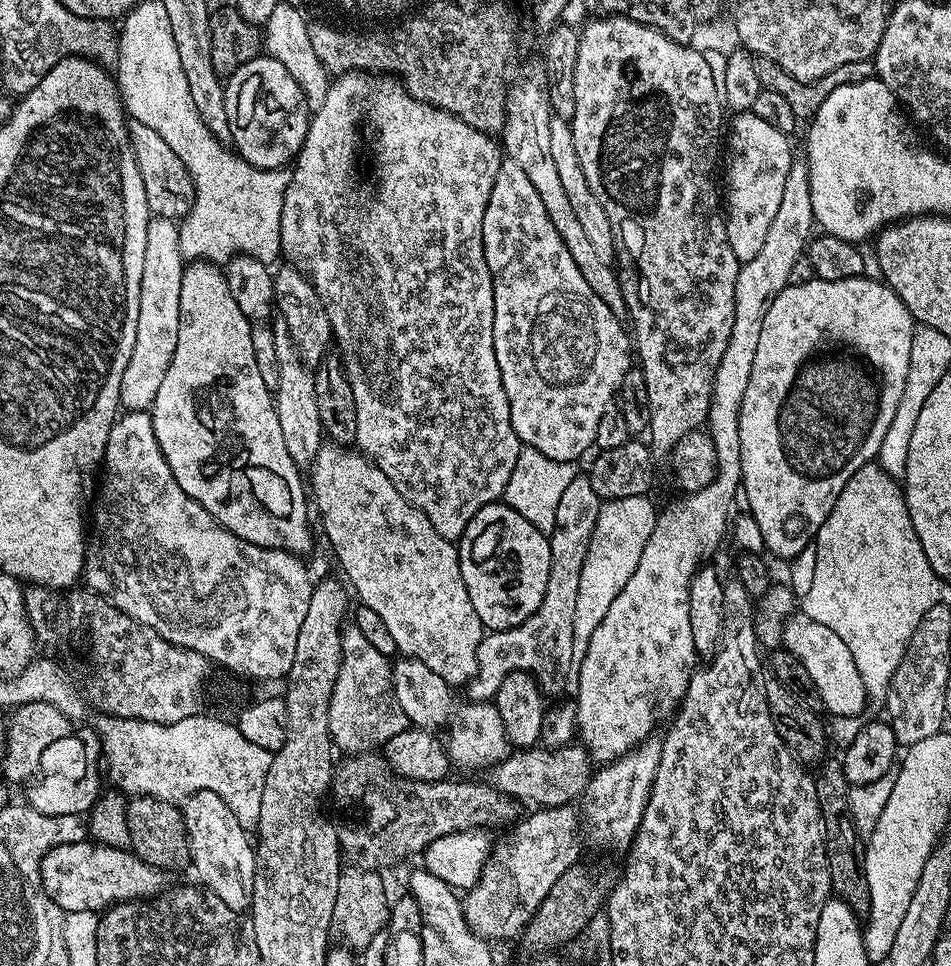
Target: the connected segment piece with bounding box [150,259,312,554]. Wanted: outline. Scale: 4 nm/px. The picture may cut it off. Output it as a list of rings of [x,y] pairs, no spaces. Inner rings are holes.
[[[198,259],[195,262],[189,263],[185,267],[182,274],[182,294],[180,295],[180,313],[178,314],[178,346],[174,350],[174,358],[170,358],[170,370],[166,370],[166,378],[162,378],[162,386],[158,390],[158,398],[154,398],[150,409],[152,425],[154,426],[154,438],[158,438],[158,446],[162,450],[162,454],[166,458],[166,462],[170,466],[170,470],[174,474],[174,478],[178,478],[178,486],[182,486],[182,490],[186,490],[186,494],[190,494],[190,498],[194,498],[194,502],[198,502],[207,510],[217,522],[226,530],[230,530],[238,538],[242,538],[246,542],[254,542],[254,546],[262,546],[263,548],[281,548],[284,552],[293,554],[305,554],[312,548],[312,532],[308,529],[308,508],[310,512],[310,500],[306,495],[306,484],[300,481],[302,476],[301,469],[296,467],[294,458],[290,458],[290,453],[286,450],[286,442],[282,438],[282,430],[278,426],[278,414],[276,413],[276,401],[274,392],[268,389],[262,382],[262,375],[258,370],[258,361],[254,352],[254,338],[252,337],[253,321],[249,320],[248,315],[240,309],[238,302],[234,302],[234,294],[230,294],[230,286],[228,285],[227,275],[223,271],[220,272],[214,266],[215,263],[209,262],[207,259]]]

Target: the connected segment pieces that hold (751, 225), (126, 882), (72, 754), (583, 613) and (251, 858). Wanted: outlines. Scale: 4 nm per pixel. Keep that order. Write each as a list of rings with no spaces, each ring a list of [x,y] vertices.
[[[752,111],[738,112],[731,117],[732,129],[726,132],[726,160],[728,156],[728,192],[726,188],[726,234],[730,250],[743,262],[758,254],[770,222],[782,199],[786,174],[794,159],[789,137],[774,130],[770,122],[762,122]]]
[[[79,840],[77,844],[54,846],[42,858],[40,863],[40,887],[64,913],[95,912],[103,913],[113,904],[123,904],[126,900],[147,900],[165,891],[165,873],[161,869],[150,866],[145,860],[139,860],[136,853],[122,848],[113,848],[111,844]]]
[[[72,736],[69,740],[58,741],[57,744],[51,742],[44,744],[38,779],[28,792],[27,803],[31,807],[51,816],[74,814],[83,817],[84,812],[93,811],[92,803],[100,796],[100,780],[96,777],[96,763],[99,760],[101,763],[102,748],[95,739],[92,740],[79,740],[78,737]]]
[[[648,496],[634,498],[618,498],[601,503],[598,522],[594,526],[594,538],[590,538],[590,550],[586,550],[586,563],[582,565],[582,574],[578,578],[578,603],[574,609],[574,661],[586,658],[586,648],[590,646],[590,638],[594,630],[598,630],[598,622],[606,618],[606,610],[614,603],[614,598],[622,594],[622,586],[630,582],[630,574],[634,574],[638,566],[638,558],[642,558],[642,549],[650,542],[650,534],[654,534],[654,526],[658,508],[651,504]]]
[[[198,790],[194,795],[189,796],[187,800],[183,801],[182,815],[184,817],[184,833],[188,835],[190,864],[191,867],[196,867],[196,872],[200,875],[199,883],[218,898],[222,898],[222,902],[226,902],[226,906],[230,906],[238,913],[243,913],[252,902],[252,887],[256,873],[256,850],[250,839],[249,829],[244,827],[241,817],[234,811],[233,805],[225,802],[218,794],[214,794],[214,790]]]

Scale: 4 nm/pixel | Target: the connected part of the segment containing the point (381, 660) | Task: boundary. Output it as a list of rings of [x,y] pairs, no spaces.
[[[354,626],[345,627],[340,637],[340,669],[330,698],[328,725],[330,726],[333,745],[339,751],[341,748],[341,753],[344,754],[370,752],[379,749],[390,738],[394,738],[394,734],[402,734],[410,727],[406,714],[402,710],[402,706],[398,704],[398,698],[394,694],[392,664],[389,657],[378,654],[378,650],[374,650],[374,646],[370,646],[370,642],[366,642],[366,638],[362,638],[362,630],[358,630]]]

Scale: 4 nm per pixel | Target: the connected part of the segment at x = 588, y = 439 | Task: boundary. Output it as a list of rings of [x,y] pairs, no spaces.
[[[505,159],[498,170],[498,178],[494,178],[494,190],[490,190],[490,202],[486,206],[486,214],[482,218],[482,242],[484,243],[484,257],[488,273],[492,279],[494,290],[494,330],[492,331],[492,345],[494,346],[494,358],[498,358],[498,370],[502,374],[502,386],[506,390],[506,398],[510,402],[510,422],[516,436],[520,439],[521,445],[538,450],[546,454],[551,460],[566,460],[569,462],[579,461],[579,456],[589,447],[595,445],[598,434],[598,421],[602,414],[613,403],[614,397],[619,393],[622,378],[633,367],[633,341],[629,333],[622,325],[621,317],[615,316],[610,307],[590,288],[582,271],[578,270],[570,252],[563,244],[554,225],[547,217],[546,207],[542,199],[535,192],[535,188],[521,166],[516,165],[512,160]]]

